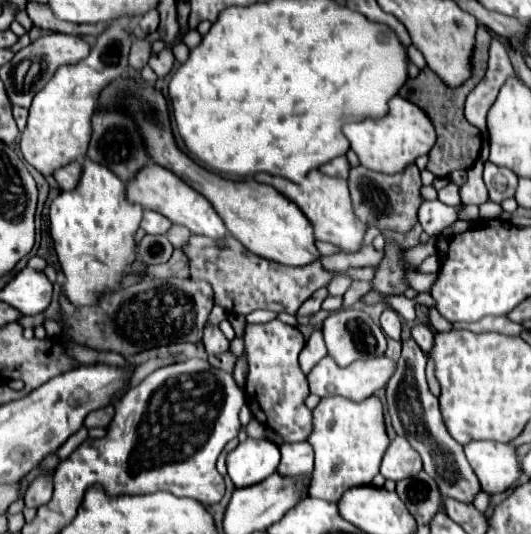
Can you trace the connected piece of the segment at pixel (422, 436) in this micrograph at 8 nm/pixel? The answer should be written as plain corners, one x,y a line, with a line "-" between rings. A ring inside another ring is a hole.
413,338
403,340
403,352
401,352
401,358
397,360
397,372
391,378
391,382
387,384
389,416
391,416
395,432
399,436
407,438
409,444
419,452
419,456
423,460
423,470
437,482
441,494
461,500
461,502
471,502
473,496
481,490
481,486
463,454
463,446
459,446
449,436
447,428
443,424
443,418
439,412
439,402
427,388
425,364
427,364
427,356
415,344
415,340

